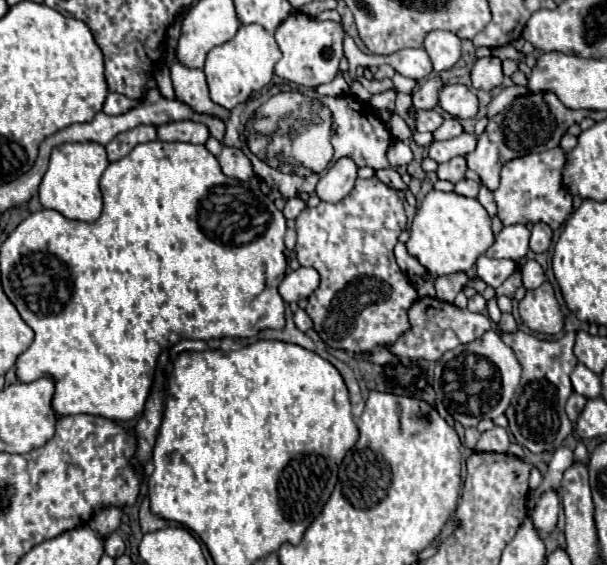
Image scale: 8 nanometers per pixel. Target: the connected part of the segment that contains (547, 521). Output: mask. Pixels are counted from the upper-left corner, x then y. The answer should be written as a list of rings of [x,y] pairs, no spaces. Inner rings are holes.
[[[544,492],[536,502],[536,506],[532,508],[532,512],[528,514],[528,518],[534,522],[534,528],[538,530],[540,536],[550,534],[556,528],[558,508],[560,508],[560,502],[556,492]]]

